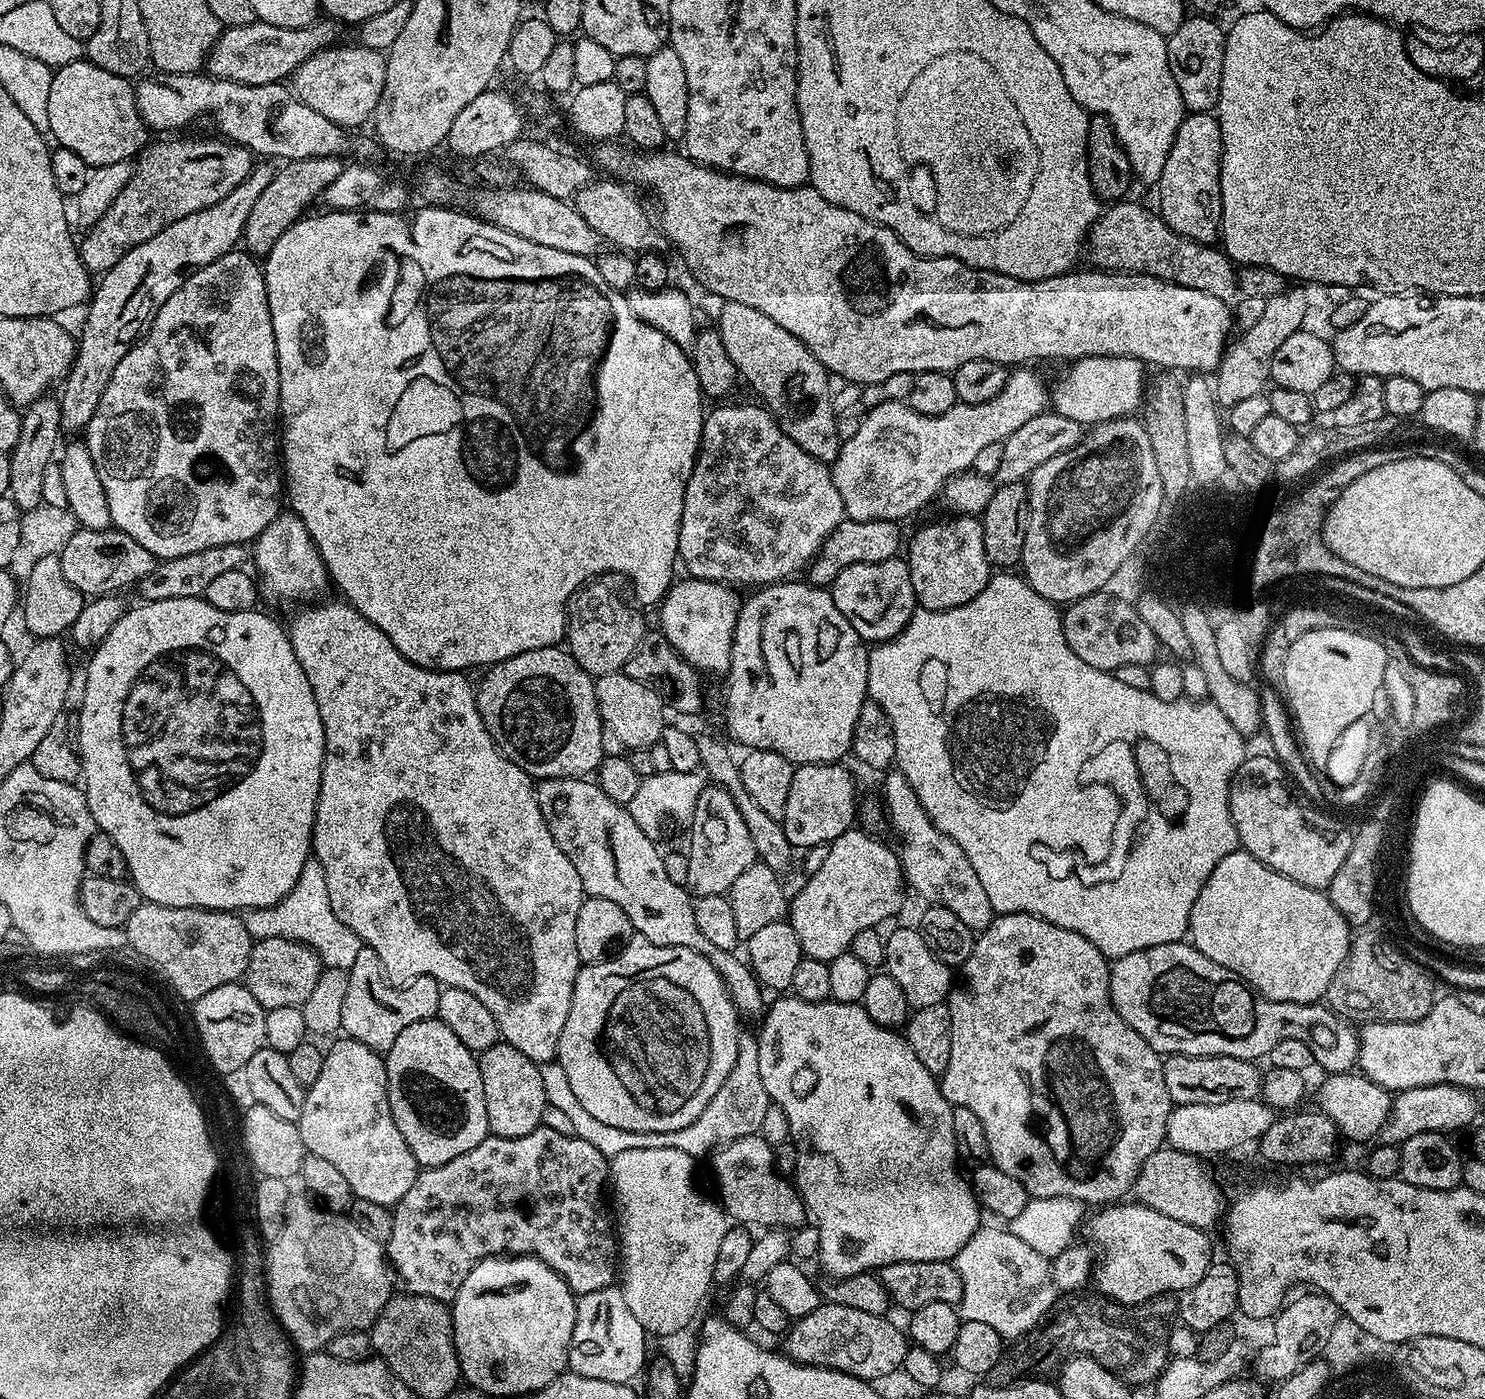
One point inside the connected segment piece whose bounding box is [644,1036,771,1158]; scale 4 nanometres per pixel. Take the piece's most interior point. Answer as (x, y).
(737, 1110)

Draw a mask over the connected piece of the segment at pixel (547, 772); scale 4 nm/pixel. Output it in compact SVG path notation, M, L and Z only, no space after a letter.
M560 646L539 648L538 650L526 650L514 658L506 658L502 662L491 665L485 672L488 673L481 678L480 684L478 680L478 687L476 688L478 714L482 714L482 722L486 726L486 730L490 730L490 738L494 738L494 742L500 748L500 753L506 758L510 758L510 762L514 762L514 766L526 770L526 774L535 778L537 781L566 778L567 776L573 778L588 778L599 769L606 755L606 749L604 749L604 727L597 706L596 685L593 677L589 676L586 670L582 670L582 666L578 666L578 662L568 651Z

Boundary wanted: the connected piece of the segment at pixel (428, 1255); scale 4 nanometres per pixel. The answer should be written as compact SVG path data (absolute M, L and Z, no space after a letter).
M538 1127L522 1138L489 1135L474 1150L458 1154L437 1168L417 1171L414 1186L392 1208L394 1230L386 1241L386 1260L414 1296L451 1302L466 1282L466 1274L487 1256L511 1250L519 1256L537 1255L568 1281L573 1293L611 1287L620 1264L620 1245L607 1191L609 1159L582 1138Z

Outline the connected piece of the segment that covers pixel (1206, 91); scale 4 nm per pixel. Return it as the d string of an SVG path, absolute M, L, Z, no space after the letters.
M1208 14L1189 15L1182 26L1178 26L1178 30L1167 37L1170 70L1174 74L1174 82L1178 82L1182 102L1189 113L1212 112L1220 100L1226 32L1212 19Z

